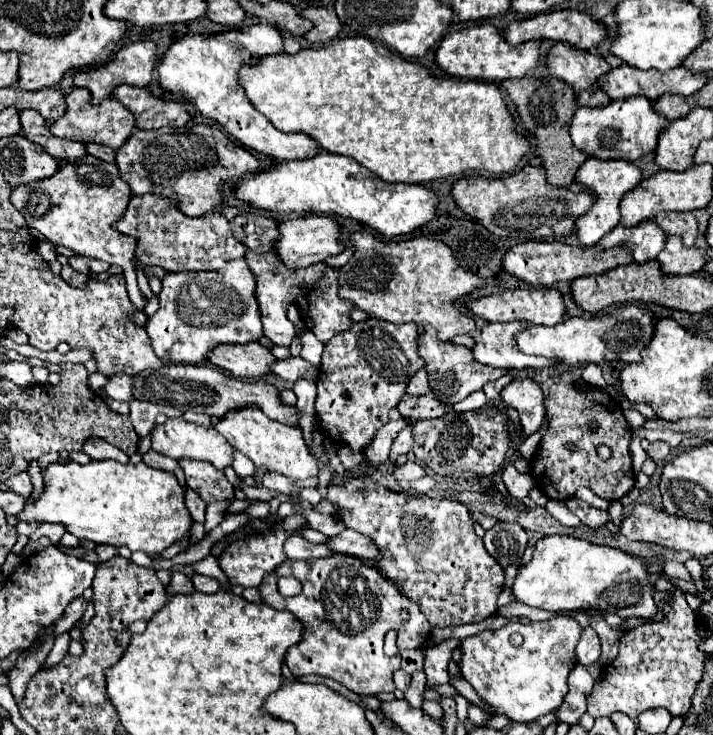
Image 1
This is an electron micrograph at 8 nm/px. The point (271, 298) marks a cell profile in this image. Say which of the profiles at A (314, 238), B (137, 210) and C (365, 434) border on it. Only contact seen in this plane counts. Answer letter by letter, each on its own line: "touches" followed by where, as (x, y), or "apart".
A: touches (283, 260)
B: touches (239, 239)
C: touches (339, 333)

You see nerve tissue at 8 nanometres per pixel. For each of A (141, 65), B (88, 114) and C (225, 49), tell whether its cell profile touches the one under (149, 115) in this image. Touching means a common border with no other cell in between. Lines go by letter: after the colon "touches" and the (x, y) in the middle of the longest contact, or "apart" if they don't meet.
A: touches (129, 85)
B: touches (127, 109)
C: touches (176, 98)

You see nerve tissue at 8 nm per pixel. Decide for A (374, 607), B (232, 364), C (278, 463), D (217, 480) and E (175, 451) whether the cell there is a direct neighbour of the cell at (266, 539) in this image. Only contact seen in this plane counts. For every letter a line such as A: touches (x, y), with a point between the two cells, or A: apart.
A: touches (271, 572)
B: apart
C: apart
D: apart
E: apart

